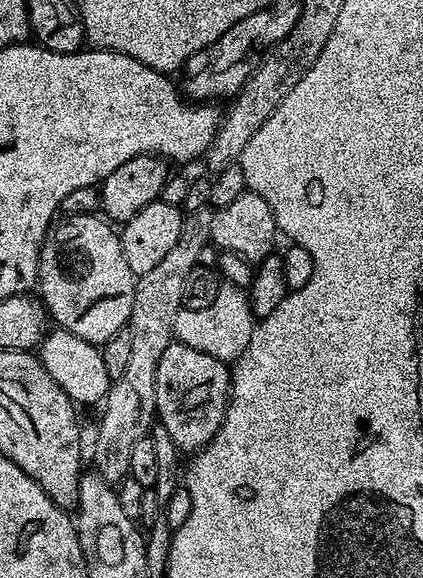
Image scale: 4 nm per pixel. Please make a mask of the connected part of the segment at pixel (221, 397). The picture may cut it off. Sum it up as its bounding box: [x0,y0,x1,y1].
[155,340,231,452]

